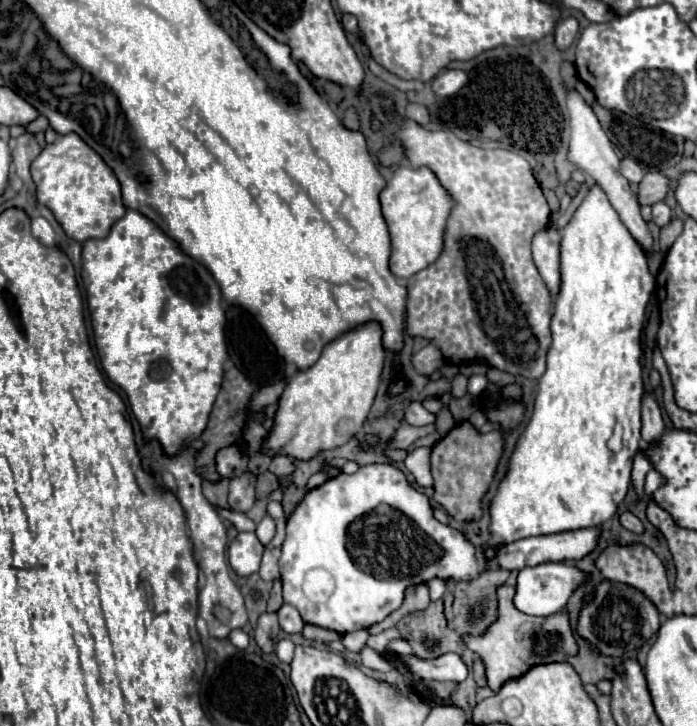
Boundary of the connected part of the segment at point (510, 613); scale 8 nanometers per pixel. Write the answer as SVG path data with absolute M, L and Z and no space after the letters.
M502 584L496 588L498 594L498 616L490 624L490 628L482 636L472 636L464 634L466 646L476 652L481 660L486 664L487 685L496 692L500 686L510 680L518 678L524 674L530 666L534 664L548 664L548 662L558 662L566 660L570 654L578 650L574 632L570 628L566 612L558 612L548 618L536 618L536 616L526 616L518 612L512 604L514 596L514 586Z

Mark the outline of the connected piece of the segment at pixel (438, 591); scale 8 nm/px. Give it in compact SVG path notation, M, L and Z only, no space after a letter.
M434 578L434 580L428 582L428 588L430 588L430 598L432 598L432 602L436 602L436 600L442 598L442 594L444 594L444 590L446 590L446 584L444 584L444 580Z

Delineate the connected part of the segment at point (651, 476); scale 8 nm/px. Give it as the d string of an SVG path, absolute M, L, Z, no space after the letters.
M650 470L650 472L648 472L648 476L646 476L644 490L646 490L646 494L652 494L652 492L656 492L656 488L660 488L660 486L664 486L664 484L666 484L666 478L664 478L664 476L660 476L660 472Z

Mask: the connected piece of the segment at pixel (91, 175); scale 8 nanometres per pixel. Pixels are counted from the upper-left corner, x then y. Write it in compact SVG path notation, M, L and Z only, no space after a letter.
M74 132L58 136L52 144L48 144L32 162L30 172L36 184L38 202L48 206L66 236L78 242L108 236L108 228L112 228L112 224L116 224L116 220L120 220L126 212L114 172Z

